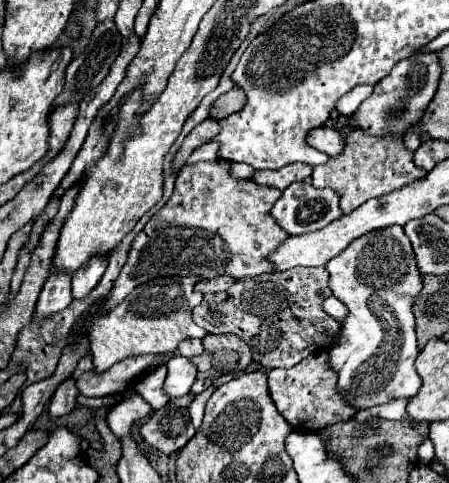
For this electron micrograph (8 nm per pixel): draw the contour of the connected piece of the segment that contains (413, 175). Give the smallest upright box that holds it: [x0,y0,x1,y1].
[312,128,426,214]

